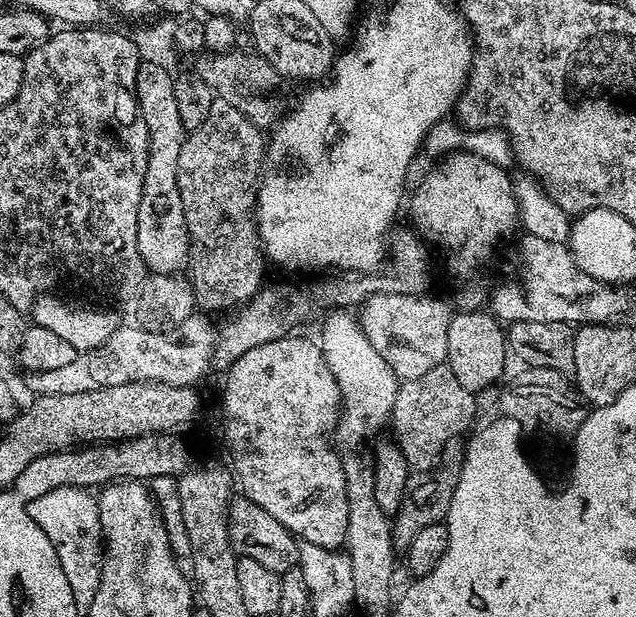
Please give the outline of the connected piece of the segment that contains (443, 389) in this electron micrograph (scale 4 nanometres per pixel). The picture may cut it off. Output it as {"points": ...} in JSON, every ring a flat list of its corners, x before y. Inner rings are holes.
{"points":[[436,362,430,366,424,367,419,376,412,376,404,379,397,390,397,402,391,411,389,428,392,428,393,439,399,445,400,453,404,460,412,469,415,468,419,474,430,472,440,463,442,447,448,438,453,438,465,433,467,427,471,424,471,419,475,416,476,393,471,392,453,374,453,370,447,367,446,363]]}

